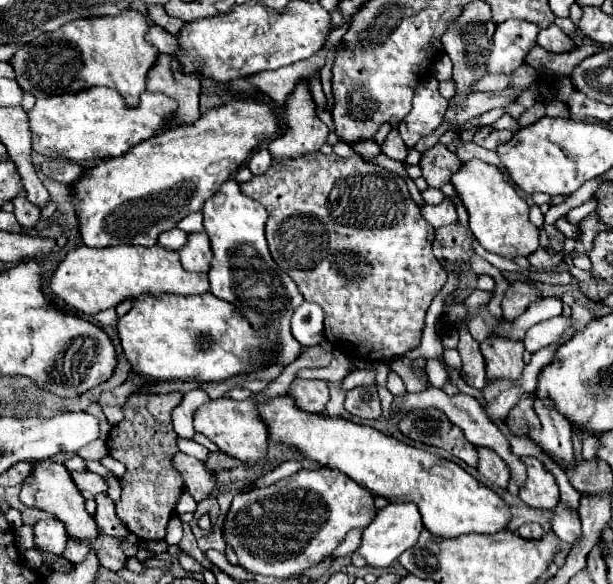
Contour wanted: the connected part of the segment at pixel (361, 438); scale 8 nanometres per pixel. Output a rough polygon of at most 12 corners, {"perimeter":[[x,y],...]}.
{"perimeter":[[289,394],[257,410],[275,442],[417,504],[437,538],[491,534],[509,506],[451,460]]}

